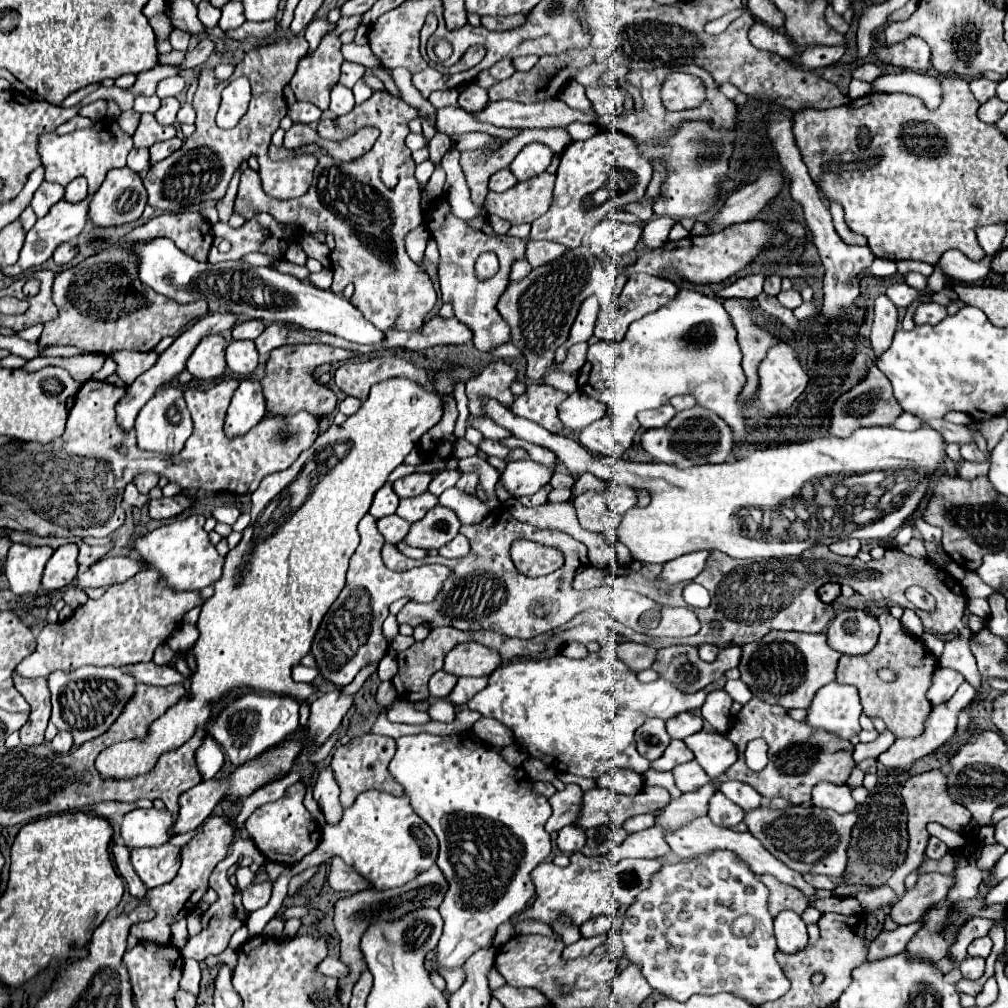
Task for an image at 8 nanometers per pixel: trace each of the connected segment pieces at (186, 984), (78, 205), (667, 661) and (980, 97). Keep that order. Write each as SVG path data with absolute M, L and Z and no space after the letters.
M184 960L182 968L182 980L179 986L182 990L198 995L198 984L200 984L200 966L196 960Z
M84 198L82 202L74 202L74 204L72 202L66 202L66 200L56 202L50 208L50 212L46 216L38 218L38 222L28 230L26 240L24 240L24 246L22 246L22 252L20 252L20 260L14 266L2 268L2 272L6 276L14 276L14 274L22 274L28 268L34 268L34 266L44 264L62 242L74 240L84 230L86 222L88 222L88 204L90 204L90 198Z
M678 644L658 650L658 658L652 670L658 672L660 678L666 678L682 692L698 692L718 680L726 670L736 668L740 660L740 646L722 648L718 658L712 664L700 660L694 646Z
M974 78L974 80L970 80L970 92L974 94L974 98L980 104L984 104L992 96L996 96L996 86L998 86L998 82L992 82L992 80L986 80L986 78Z

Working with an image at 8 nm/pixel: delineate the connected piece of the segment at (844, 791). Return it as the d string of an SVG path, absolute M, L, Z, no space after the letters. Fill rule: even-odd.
M820 782L812 790L812 804L818 808L830 808L838 814L852 812L856 802L850 796L850 788L846 784L830 784L830 782Z

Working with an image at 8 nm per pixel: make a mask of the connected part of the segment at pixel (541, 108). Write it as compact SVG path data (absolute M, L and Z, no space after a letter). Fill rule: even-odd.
M498 100L486 104L482 112L470 116L478 122L488 122L494 126L506 126L506 128L560 128L570 122L594 122L596 114L582 114L570 106L566 106L562 100L548 100L538 104L518 104L510 100Z

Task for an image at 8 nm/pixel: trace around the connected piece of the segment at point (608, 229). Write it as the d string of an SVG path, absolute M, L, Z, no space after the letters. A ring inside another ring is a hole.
M602 220L590 232L590 248L602 250L608 256L624 256L636 248L640 240L640 224L624 224L616 220Z

